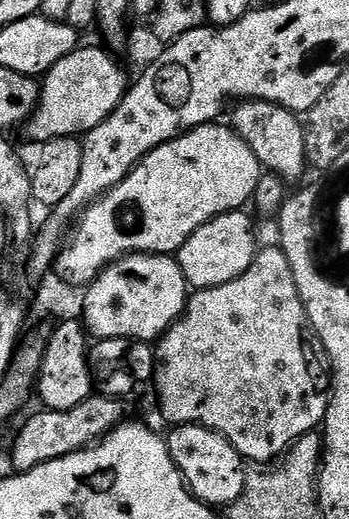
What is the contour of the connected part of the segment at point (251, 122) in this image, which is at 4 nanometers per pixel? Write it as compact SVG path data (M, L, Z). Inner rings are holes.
M244 100L236 103L230 112L230 127L247 143L249 150L253 150L260 165L270 175L280 176L285 182L292 182L291 180L297 179L303 171L308 171L303 120L296 113L282 108L280 104L270 104L267 100Z

